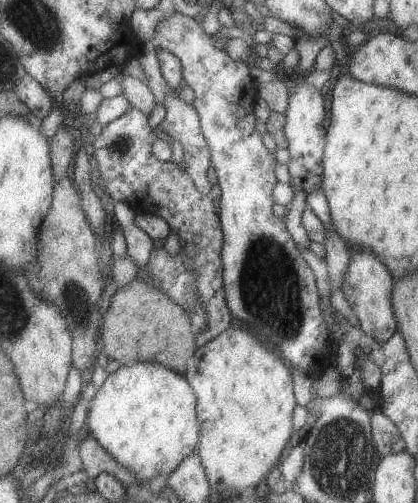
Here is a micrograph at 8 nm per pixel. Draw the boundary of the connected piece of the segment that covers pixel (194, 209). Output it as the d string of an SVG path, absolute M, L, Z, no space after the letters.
M129 108L126 114L123 114L120 118L113 120L111 123L108 123L106 126L103 127L102 132L100 135L95 136L93 144L91 148L94 151L95 160L97 161L98 165L98 172L97 177L95 178L97 184L103 185L102 193L111 196L114 201L117 202L125 202L128 203L137 214L151 214L154 216L159 216L163 220L165 220L171 229L172 232L177 234L178 240L180 241L181 245L181 255L183 255L184 263L188 263L188 267L194 272L194 282L198 286L198 290L196 291L196 295L198 296L198 301L202 304L205 308L207 319L206 319L206 326L196 335L196 345L199 349L203 347L208 341L215 339L222 331L229 329L233 323L235 323L234 317L231 315L229 306L226 302L226 293L224 288L224 283L222 280L222 247L224 244L224 235L221 229L220 224L220 213L218 207L215 207L215 203L211 200L212 196L205 197L199 190L198 187L195 185L195 182L192 180L192 177L185 171L183 165L181 163L171 162L162 162L158 157L155 157L155 154L152 150L152 145L155 143L155 140L160 136L157 130L151 128L149 126L148 115L143 113L140 109L137 108Z

